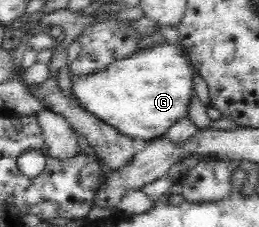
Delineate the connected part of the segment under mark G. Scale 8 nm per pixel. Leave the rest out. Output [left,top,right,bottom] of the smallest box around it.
[71,41,196,144]

